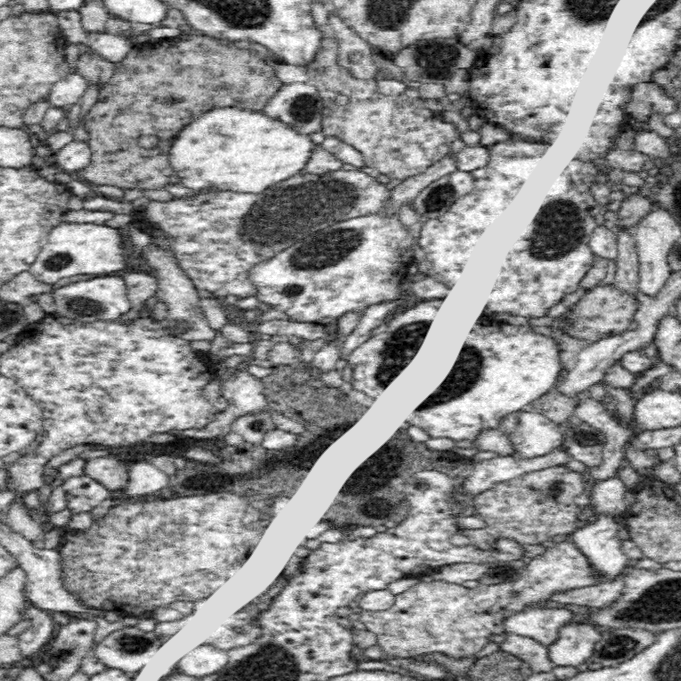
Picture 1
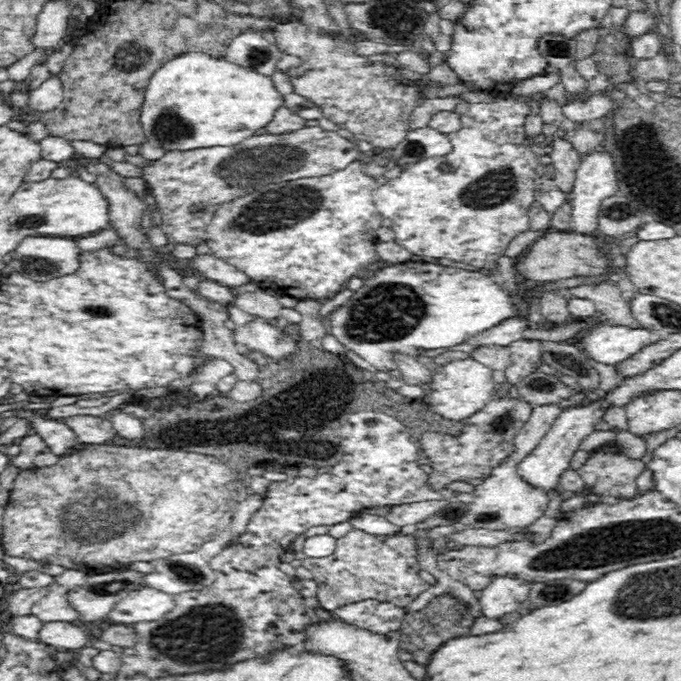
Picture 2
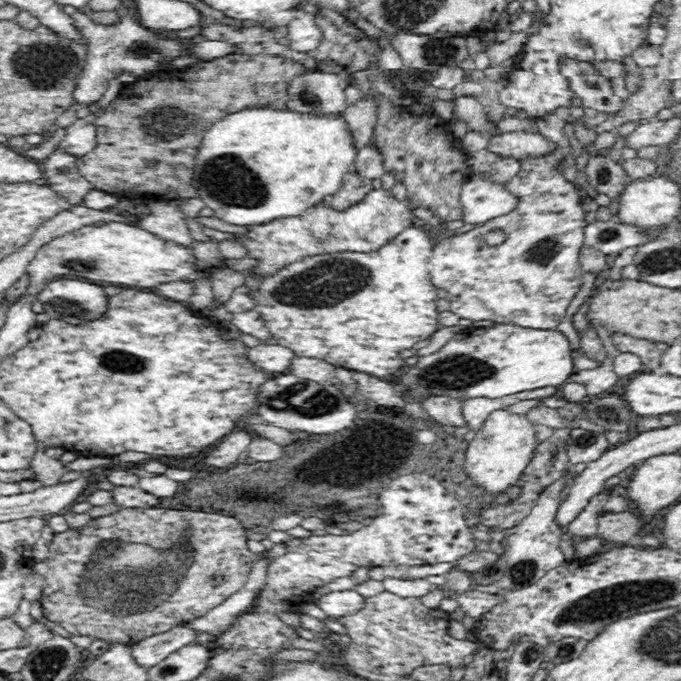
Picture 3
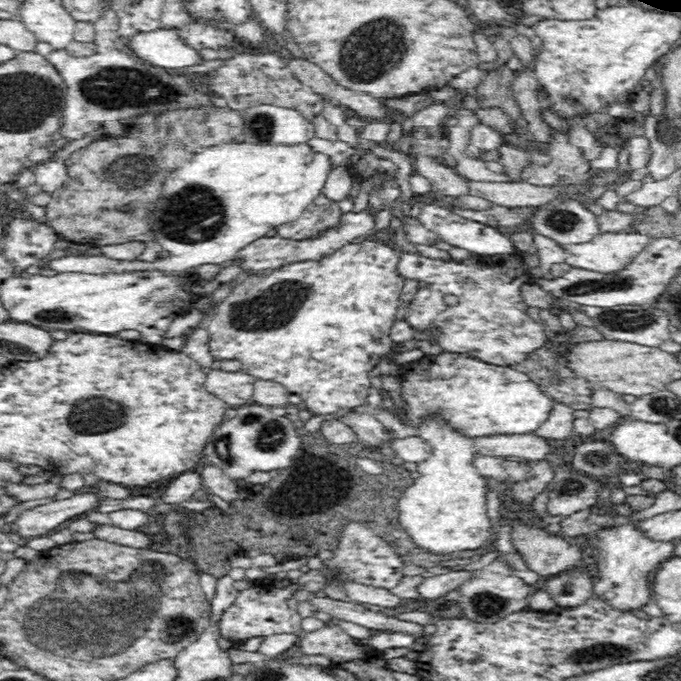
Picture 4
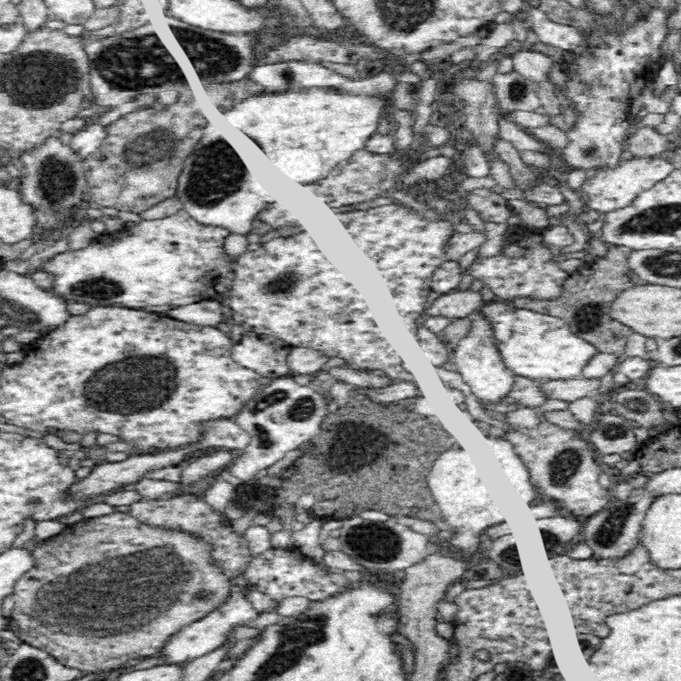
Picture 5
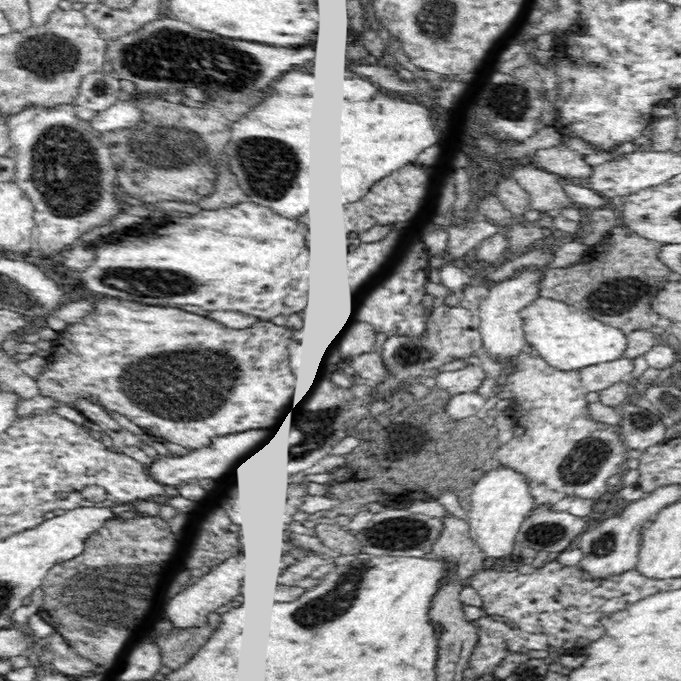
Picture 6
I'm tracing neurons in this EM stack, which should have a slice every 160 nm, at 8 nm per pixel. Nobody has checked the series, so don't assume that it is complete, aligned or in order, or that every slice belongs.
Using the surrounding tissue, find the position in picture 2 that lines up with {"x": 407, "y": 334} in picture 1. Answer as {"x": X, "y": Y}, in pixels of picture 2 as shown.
{"x": 373, "y": 295}

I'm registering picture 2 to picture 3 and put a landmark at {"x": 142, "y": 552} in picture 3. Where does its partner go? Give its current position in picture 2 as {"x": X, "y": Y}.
{"x": 105, "y": 491}

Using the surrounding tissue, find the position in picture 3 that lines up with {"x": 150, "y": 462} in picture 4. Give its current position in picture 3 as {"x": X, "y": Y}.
{"x": 182, "y": 433}

